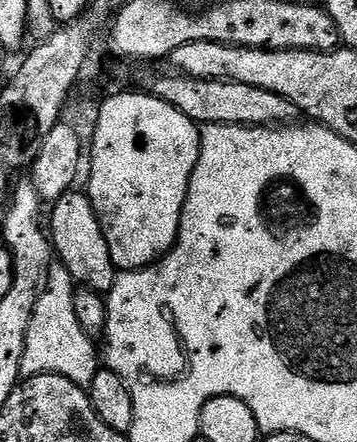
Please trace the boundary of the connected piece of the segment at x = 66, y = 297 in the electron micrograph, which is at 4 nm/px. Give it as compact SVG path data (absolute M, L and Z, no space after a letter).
M50 265L45 289L39 295L39 303L35 303L35 311L31 315L31 327L27 327L21 364L22 378L35 375L63 375L63 379L71 379L71 383L84 390L88 390L91 379L95 379L99 368L98 346L90 337L83 335L83 327L79 327L79 318L75 316L77 288L73 278L62 265Z

